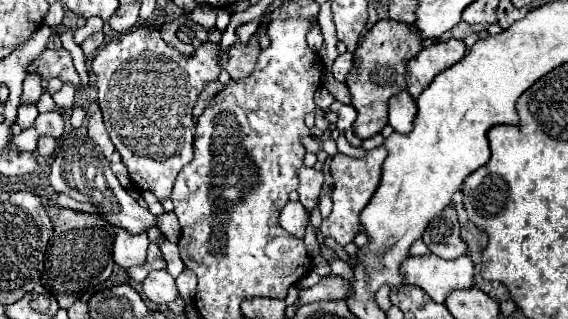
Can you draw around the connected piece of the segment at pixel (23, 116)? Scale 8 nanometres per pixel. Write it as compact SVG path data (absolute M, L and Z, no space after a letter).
M22 104L20 106L20 112L18 112L18 122L20 122L20 128L30 128L34 124L34 118L38 116L38 110L36 110L36 104Z

